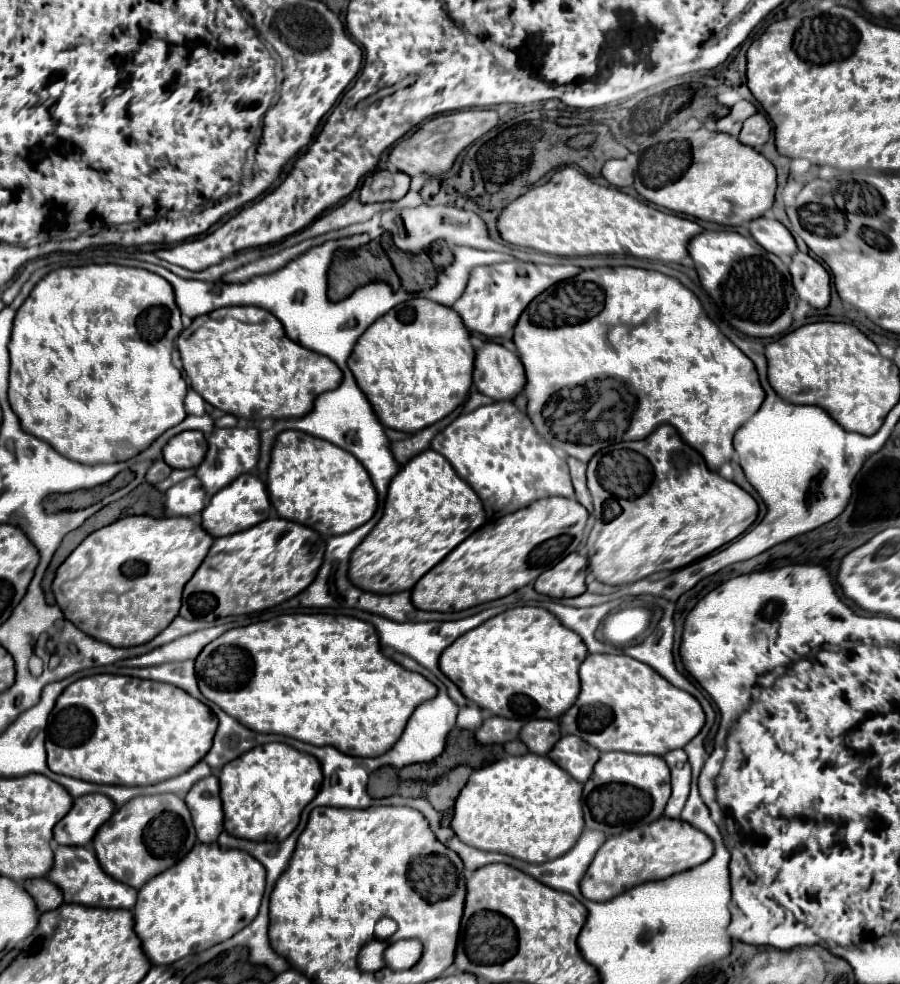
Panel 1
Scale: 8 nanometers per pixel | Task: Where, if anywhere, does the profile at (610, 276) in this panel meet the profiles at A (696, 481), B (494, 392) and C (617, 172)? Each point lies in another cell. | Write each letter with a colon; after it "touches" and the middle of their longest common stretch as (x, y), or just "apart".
A: touches (684, 442)
B: touches (523, 367)
C: apart

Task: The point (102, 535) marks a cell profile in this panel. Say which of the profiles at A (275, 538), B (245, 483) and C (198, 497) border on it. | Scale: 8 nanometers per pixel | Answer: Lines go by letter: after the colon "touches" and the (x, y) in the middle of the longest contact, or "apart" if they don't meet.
A: touches (192, 575)
B: touches (206, 530)
C: touches (179, 515)

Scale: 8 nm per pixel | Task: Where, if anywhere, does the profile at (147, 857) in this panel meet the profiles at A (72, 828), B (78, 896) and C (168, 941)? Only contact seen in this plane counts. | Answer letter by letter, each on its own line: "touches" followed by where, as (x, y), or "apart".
A: touches (100, 826)
B: touches (108, 874)
C: touches (168, 868)

